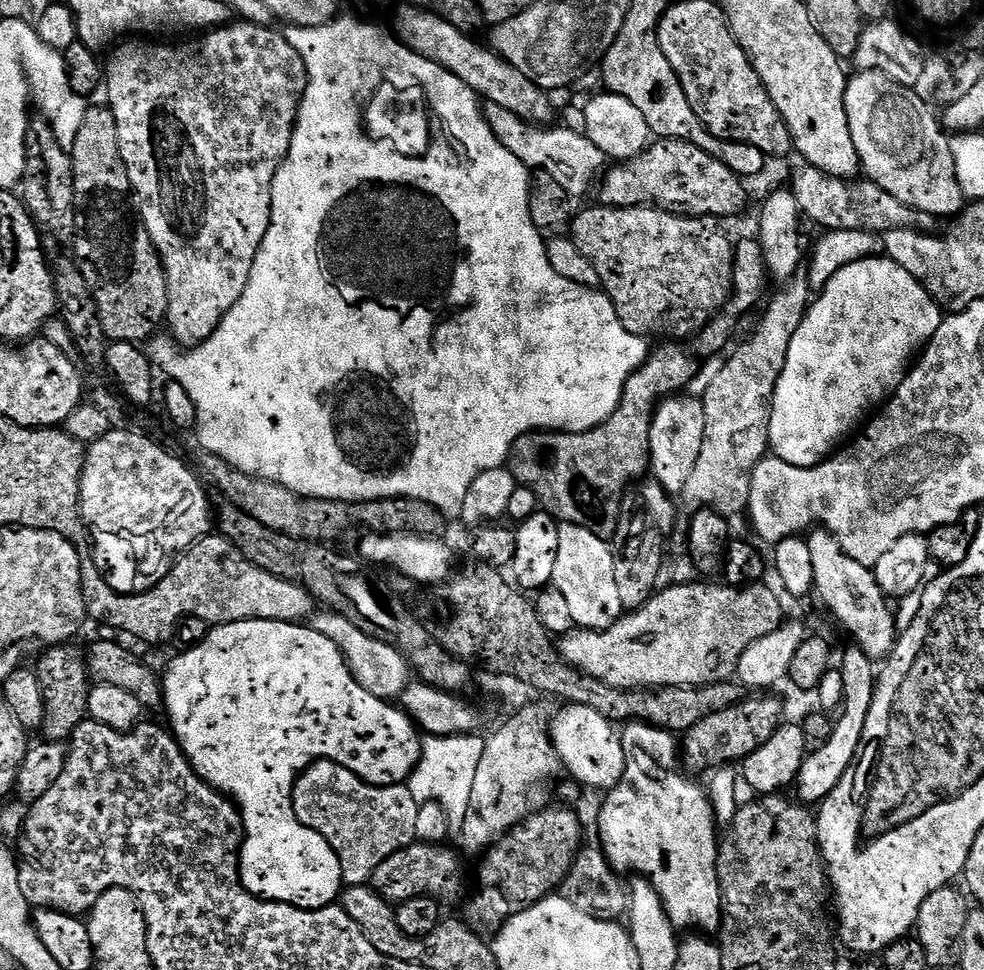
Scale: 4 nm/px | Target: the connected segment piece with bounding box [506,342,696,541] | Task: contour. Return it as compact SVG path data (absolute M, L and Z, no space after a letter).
M664 342L661 345L661 348L653 347L648 359L630 374L619 406L612 417L597 428L585 432L527 432L514 442L506 465L508 471L517 485L529 488L536 495L537 505L560 524L577 524L606 541L615 537L624 498L629 491L628 483L638 479L643 472L645 475L650 468L650 426L656 405L662 398L679 393L683 389L680 387L690 383L696 372L696 360L684 349L683 343Z

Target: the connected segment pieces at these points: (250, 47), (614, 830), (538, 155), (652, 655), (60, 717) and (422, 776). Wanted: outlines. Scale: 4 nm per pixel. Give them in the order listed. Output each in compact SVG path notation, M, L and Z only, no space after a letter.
M229 22L222 28L205 31L199 38L188 38L192 40L186 41L185 44L147 44L144 41L147 39L132 38L124 42L129 44L122 45L109 60L106 60L108 107L114 114L122 162L126 166L128 181L132 183L132 192L138 201L138 215L144 221L146 230L156 247L156 253L160 255L160 260L164 264L168 287L166 328L172 339L180 346L195 346L206 342L210 334L214 334L224 315L232 309L234 302L242 298L242 290L246 290L246 282L250 282L250 270L254 266L254 258L270 226L274 178L288 156L292 135L298 127L296 115L308 81L306 66L298 50L290 46L288 37L283 31L275 32L274 29L275 27L262 24Z
M628 722L623 725L622 728L622 739L624 741L624 757L626 758L626 766L624 767L624 773L622 774L622 778L615 784L612 788L607 789L606 795L608 796L604 800L604 805L600 808L600 841L598 841L599 847L602 849L604 856L610 862L610 866L616 869L617 872L621 874L627 874L627 872L636 872L632 873L635 874L637 877L649 880L651 884L654 886L654 890L658 894L658 898L663 902L664 909L666 910L666 914L670 918L670 922L675 926L677 930L684 930L684 928L692 928L688 930L695 930L697 933L700 934L716 934L720 931L720 883L718 882L718 870L716 869L716 859L718 858L718 854L720 853L718 847L718 832L716 836L716 830L718 830L718 823L716 821L715 811L712 808L712 803L709 800L709 793L699 788L698 785L695 784L693 777L691 775L685 774L681 771L682 768L682 760L681 757L678 755L678 740L673 733L668 732L664 728L655 728L652 724L641 724L639 722Z
M485 103L482 111L494 138L498 138L498 142L506 146L506 150L510 150L514 158L518 158L530 170L553 176L562 186L562 190L566 190L573 198L586 195L588 187L592 183L593 187L598 177L605 171L606 157L602 150L598 150L598 146L588 141L585 133L575 133L567 126L556 128L557 126L531 124L529 120L518 118L518 114L506 110L506 106L497 104Z
M757 582L743 586L729 586L727 583L712 584L707 588L704 584L676 584L673 588L661 587L659 591L648 597L648 601L642 607L629 611L620 617L620 621L614 626L610 626L604 632L590 632L587 630L573 630L563 637L564 641L559 641L558 651L565 664L578 672L585 672L590 678L596 678L598 682L606 682L606 686L611 688L661 688L662 686L698 686L699 684L714 684L724 681L731 681L736 675L736 667L740 661L740 656L758 638L766 638L766 634L774 634L781 624L785 623L784 608L780 605L780 600L767 588L767 583Z
M48 646L43 649L40 661L34 664L34 671L40 677L40 685L44 691L46 718L42 736L48 742L67 742L72 739L74 731L83 720L89 719L88 690L90 677L88 665L83 651L73 646Z
M480 734L428 736L420 745L420 760L406 781L406 787L410 790L410 794L420 805L440 804L446 810L449 833L460 833L462 822L466 822L466 810L470 806L470 790L474 790L474 773L478 770L478 762L482 758L484 741L485 737Z

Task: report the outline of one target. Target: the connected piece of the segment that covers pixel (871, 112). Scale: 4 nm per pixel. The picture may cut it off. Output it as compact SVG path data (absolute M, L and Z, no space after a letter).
M857 71L848 82L844 95L846 118L850 122L850 134L860 155L860 167L867 179L873 180L886 194L894 194L898 202L914 210L922 210L937 218L955 217L965 207L964 191L958 186L956 156L950 150L950 136L942 127L933 109L907 84L891 80L884 72Z

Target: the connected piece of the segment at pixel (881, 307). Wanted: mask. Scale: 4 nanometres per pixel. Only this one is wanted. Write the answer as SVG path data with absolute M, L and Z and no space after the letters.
M887 258L859 260L842 270L838 270L838 274L834 274L834 278L830 278L830 282L826 282L826 286L819 289L817 296L820 297L817 300L815 297L809 303L808 313L802 318L802 326L798 326L798 330L794 330L794 338L790 338L790 350L786 354L786 362L782 366L782 372L774 390L770 430L768 431L771 455L777 456L779 460L790 466L798 466L799 468L813 468L815 464L823 464L826 458L831 457L861 427L862 421L873 409L883 405L891 397L896 387L904 380L914 357L927 345L928 341L934 338L942 319L942 309L936 303L936 299L913 276L906 274L906 270L902 270L902 266L898 266L894 261Z

